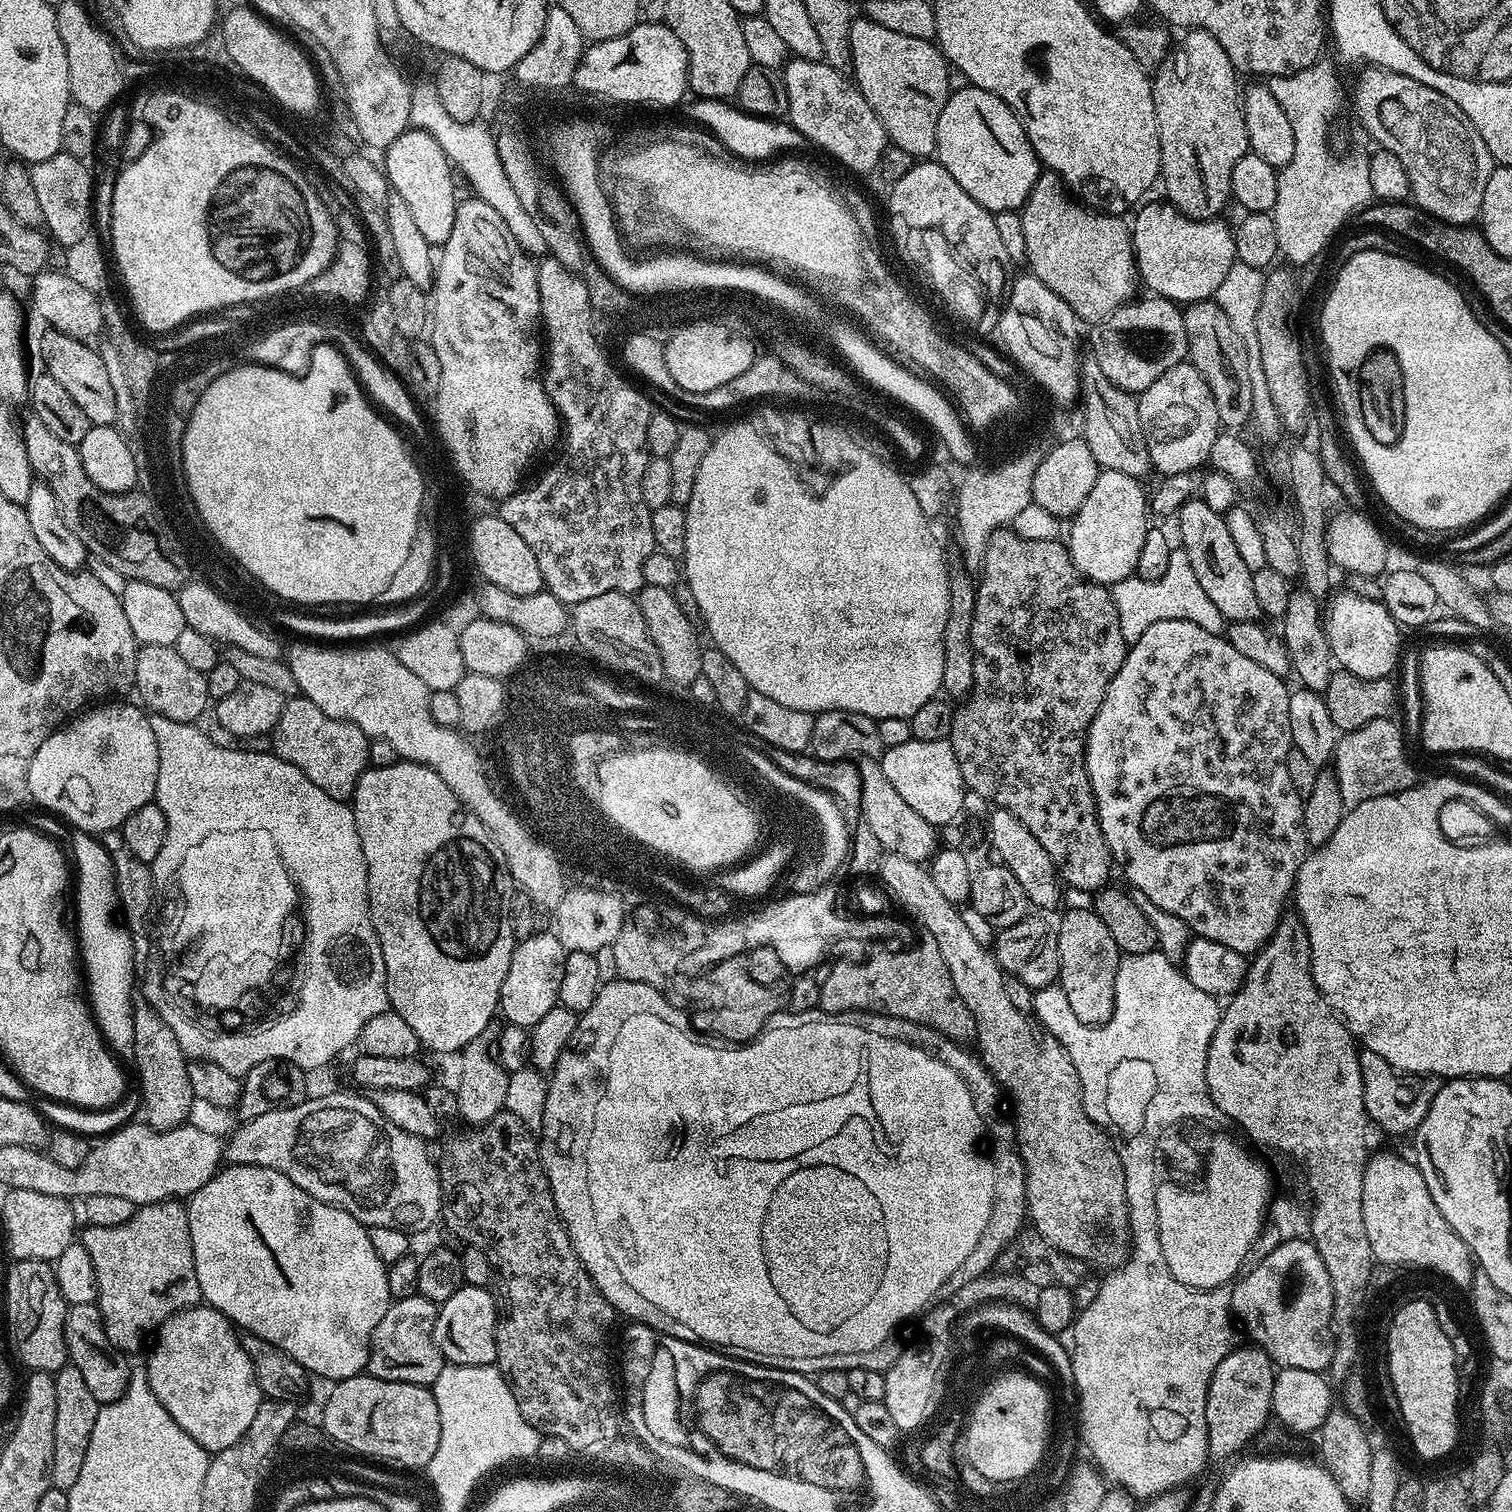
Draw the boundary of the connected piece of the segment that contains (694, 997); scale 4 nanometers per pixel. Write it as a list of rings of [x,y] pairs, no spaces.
[[[771,950],[761,951],[759,955],[760,965],[753,972],[747,972],[744,968],[736,972],[732,962],[728,962],[699,973],[691,981],[693,984],[688,992],[688,1012],[692,1015],[691,1027],[697,1033],[713,1032],[721,1036],[716,1037],[721,1041],[737,1046],[754,1038],[763,1030],[764,1023],[785,1007],[789,985],[786,980],[784,984],[784,963]]]

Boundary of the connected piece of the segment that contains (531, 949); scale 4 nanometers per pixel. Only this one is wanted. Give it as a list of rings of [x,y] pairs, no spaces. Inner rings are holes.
[[[537,930],[530,938],[519,941],[512,952],[510,958],[510,970],[506,970],[506,978],[502,982],[500,991],[499,1015],[505,1016],[508,1024],[513,1024],[519,1028],[531,1030],[538,1022],[542,1022],[543,1016],[550,1014],[552,1008],[557,1007],[560,999],[560,987],[562,986],[562,970],[564,969],[564,958],[566,950],[562,942],[557,938],[555,931]]]

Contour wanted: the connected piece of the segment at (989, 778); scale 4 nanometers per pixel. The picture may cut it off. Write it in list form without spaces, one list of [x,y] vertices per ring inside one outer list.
[[[1007,527],[996,529],[988,539],[984,564],[978,569],[979,578],[976,587],[976,617],[972,628],[973,646],[973,686],[971,692],[961,703],[961,708],[954,711],[952,723],[952,749],[958,758],[958,770],[962,770],[964,787],[969,793],[989,800],[989,805],[1005,808],[1038,838],[1042,850],[1050,854],[1056,871],[1063,883],[1069,888],[1077,888],[1095,894],[1109,883],[1114,873],[1114,861],[1106,846],[1106,838],[1100,829],[1096,801],[1092,799],[1092,787],[1088,781],[1088,771],[1084,765],[1084,738],[1088,727],[1098,714],[1098,706],[1102,706],[1102,698],[1106,698],[1106,690],[1118,674],[1122,662],[1126,658],[1130,645],[1122,638],[1122,626],[1118,626],[1118,610],[1112,601],[1112,593],[1103,584],[1088,580],[1076,569],[1070,558],[1067,547],[1059,539],[1055,540],[1024,540],[1014,530]]]

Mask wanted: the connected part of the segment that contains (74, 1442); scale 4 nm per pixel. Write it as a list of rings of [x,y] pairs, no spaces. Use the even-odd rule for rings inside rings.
[[[65,1366],[55,1373],[56,1393],[58,1394],[58,1414],[54,1414],[54,1454],[50,1484],[53,1488],[65,1490],[78,1482],[82,1462],[86,1462],[86,1446],[90,1446],[90,1434],[94,1434],[94,1422],[102,1405],[90,1394],[86,1381],[77,1368]]]

